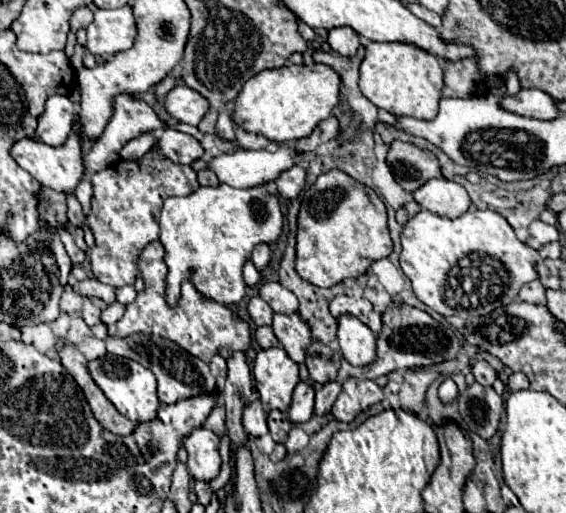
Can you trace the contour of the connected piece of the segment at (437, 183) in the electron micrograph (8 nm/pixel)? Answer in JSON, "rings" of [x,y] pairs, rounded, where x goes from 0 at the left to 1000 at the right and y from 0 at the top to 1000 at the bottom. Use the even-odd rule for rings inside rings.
{"rings":[[[784,345],[760,349],[756,357],[749,357],[731,376],[731,388],[742,404],[749,404],[770,419],[792,423],[792,427],[813,423],[834,400],[823,368],[802,353],[784,349]]]}

